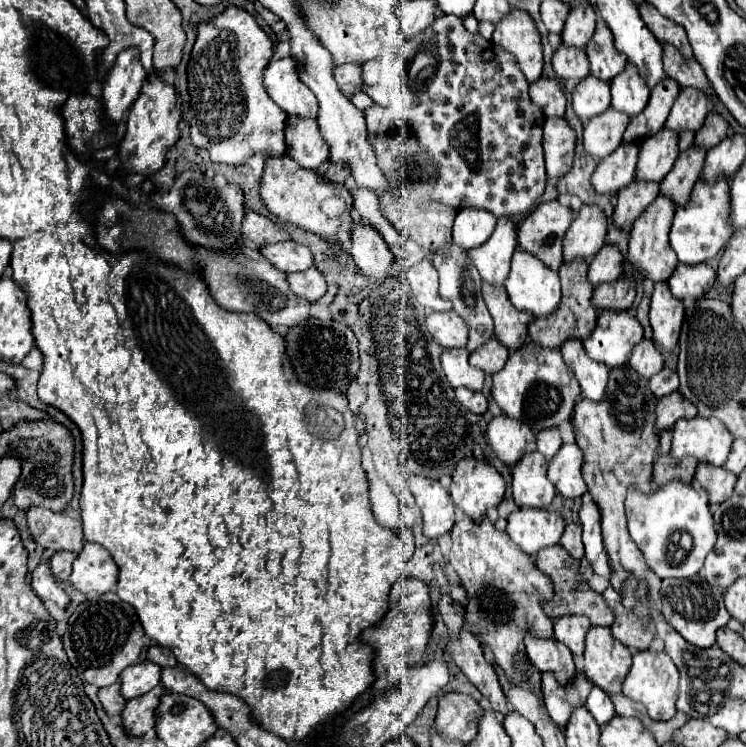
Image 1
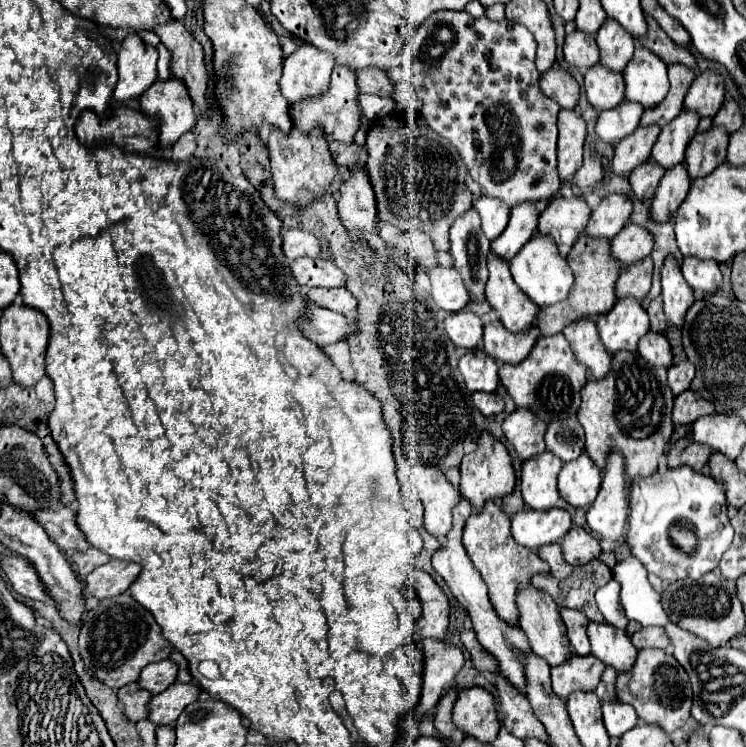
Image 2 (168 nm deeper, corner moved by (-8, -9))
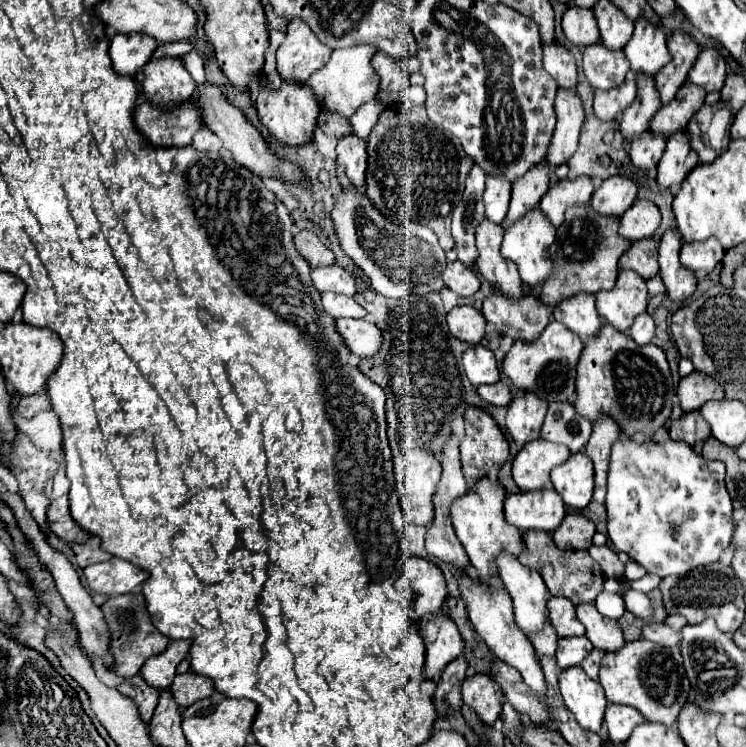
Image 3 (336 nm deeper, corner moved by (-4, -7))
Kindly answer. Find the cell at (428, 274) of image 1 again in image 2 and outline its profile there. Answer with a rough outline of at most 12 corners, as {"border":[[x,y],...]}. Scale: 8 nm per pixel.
{"border":[[454,268],[428,272],[432,300],[446,314],[468,304],[468,292]]}

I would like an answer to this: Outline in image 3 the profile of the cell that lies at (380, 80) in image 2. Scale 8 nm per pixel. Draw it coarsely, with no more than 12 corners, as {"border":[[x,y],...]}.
{"border":[[384,52],[372,66],[380,76],[380,90],[406,92],[406,66]]}

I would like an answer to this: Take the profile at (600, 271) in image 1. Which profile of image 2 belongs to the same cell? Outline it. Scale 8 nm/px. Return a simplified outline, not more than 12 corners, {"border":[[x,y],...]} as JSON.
{"border":[[626,224],[612,258],[628,268],[652,252],[652,236]]}

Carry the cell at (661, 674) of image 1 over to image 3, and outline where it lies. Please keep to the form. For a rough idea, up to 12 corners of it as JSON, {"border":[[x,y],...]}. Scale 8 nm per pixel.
{"border":[[644,638],[600,660],[610,704],[672,726],[690,696],[678,648]]}

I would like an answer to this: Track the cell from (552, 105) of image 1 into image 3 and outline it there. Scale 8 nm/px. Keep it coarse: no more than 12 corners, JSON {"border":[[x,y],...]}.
{"border":[[558,42],[544,44],[544,70],[560,88],[574,88],[574,56]]}

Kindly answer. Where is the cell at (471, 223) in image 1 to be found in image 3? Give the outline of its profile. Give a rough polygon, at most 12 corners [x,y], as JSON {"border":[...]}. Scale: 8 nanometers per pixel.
{"border":[[486,178],[484,204],[488,220],[502,222],[510,204],[512,182]]}

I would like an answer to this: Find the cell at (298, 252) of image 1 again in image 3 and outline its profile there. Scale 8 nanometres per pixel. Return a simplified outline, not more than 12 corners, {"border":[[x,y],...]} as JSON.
{"border":[[338,264],[314,268],[320,292],[354,296],[356,278]]}

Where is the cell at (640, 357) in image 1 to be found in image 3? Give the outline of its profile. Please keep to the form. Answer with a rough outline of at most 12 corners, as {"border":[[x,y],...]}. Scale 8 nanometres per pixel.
{"border":[[648,312],[638,314],[630,336],[638,344],[654,338],[654,320]]}

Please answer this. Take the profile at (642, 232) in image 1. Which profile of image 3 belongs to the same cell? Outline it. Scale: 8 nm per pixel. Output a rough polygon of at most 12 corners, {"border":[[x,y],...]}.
{"border":[[688,132],[668,138],[658,184],[680,186],[698,164]]}

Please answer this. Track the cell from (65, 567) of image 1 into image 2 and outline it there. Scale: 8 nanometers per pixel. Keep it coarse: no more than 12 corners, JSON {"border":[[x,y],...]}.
{"border":[[90,548],[70,554],[70,562],[80,578],[110,562],[110,556]]}

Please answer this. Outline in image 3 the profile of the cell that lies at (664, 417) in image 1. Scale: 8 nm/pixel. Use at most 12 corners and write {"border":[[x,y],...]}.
{"border":[[692,372],[678,384],[684,412],[724,398],[708,374]]}

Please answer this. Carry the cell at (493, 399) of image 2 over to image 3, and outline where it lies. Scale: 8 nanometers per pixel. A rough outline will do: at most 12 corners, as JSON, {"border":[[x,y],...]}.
{"border":[[504,382],[478,386],[478,394],[494,404],[508,406],[510,388]]}

